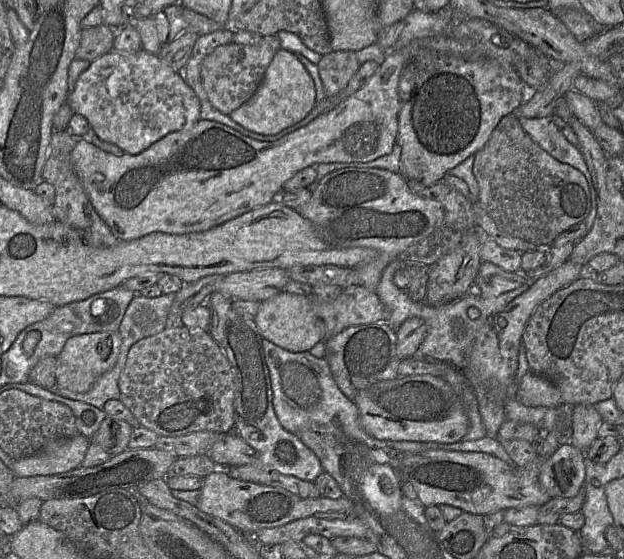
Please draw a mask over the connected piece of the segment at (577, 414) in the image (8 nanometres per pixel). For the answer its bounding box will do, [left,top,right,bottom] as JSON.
[571,404,602,453]

